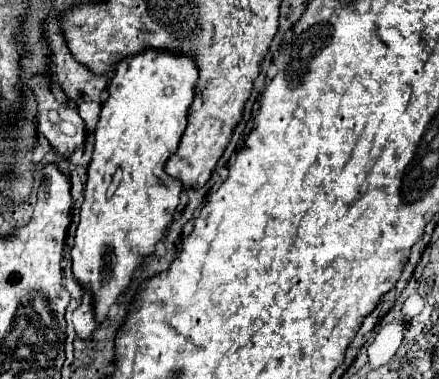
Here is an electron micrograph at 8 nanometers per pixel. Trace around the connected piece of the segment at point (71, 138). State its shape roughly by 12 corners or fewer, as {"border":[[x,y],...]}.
{"border":[[47,77],[27,85],[37,99],[37,129],[69,157],[85,141],[71,111],[47,95]]}

